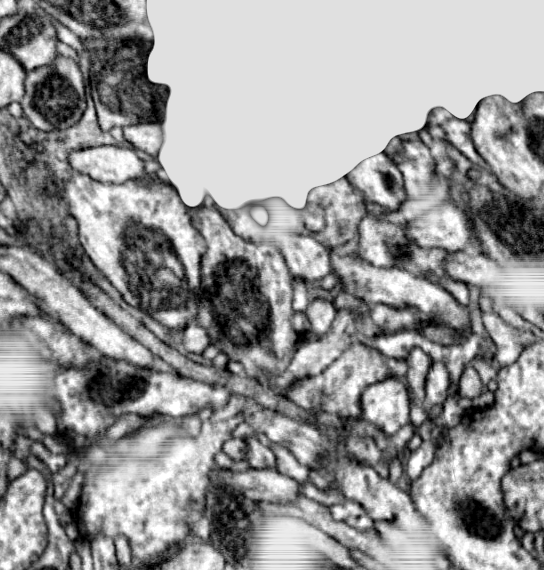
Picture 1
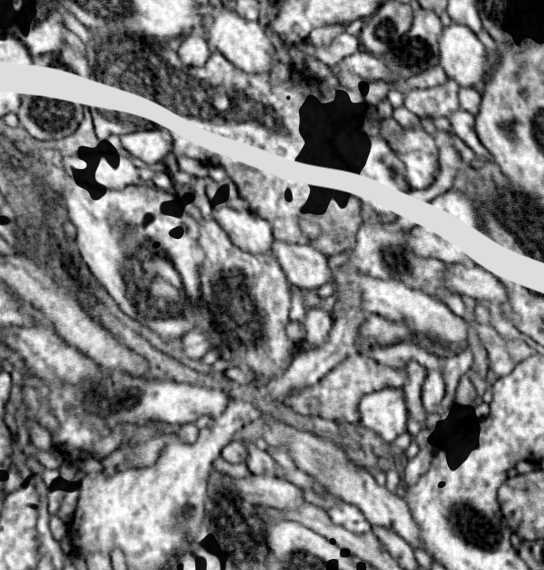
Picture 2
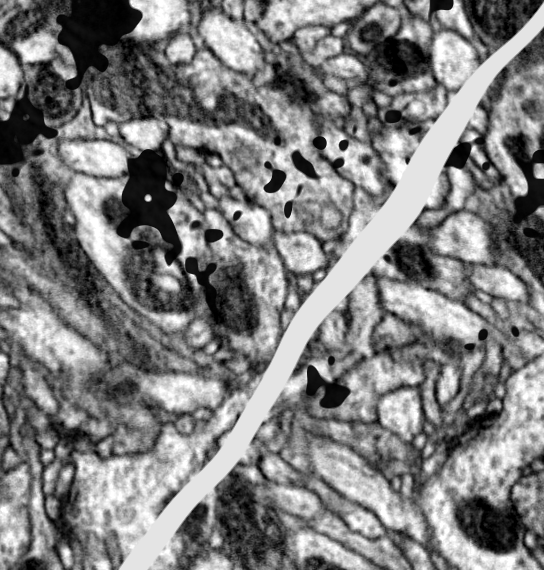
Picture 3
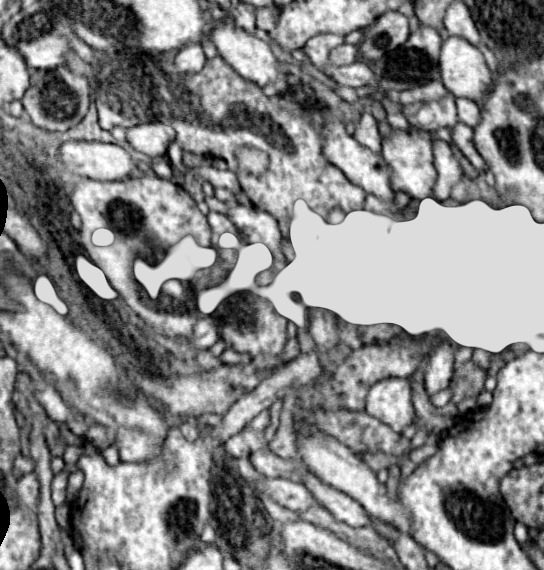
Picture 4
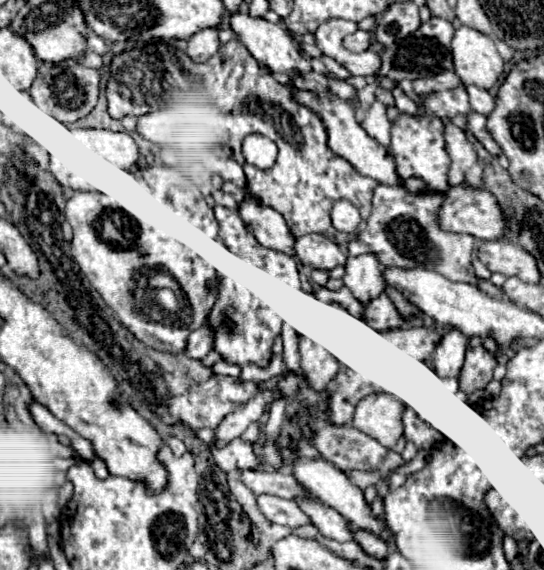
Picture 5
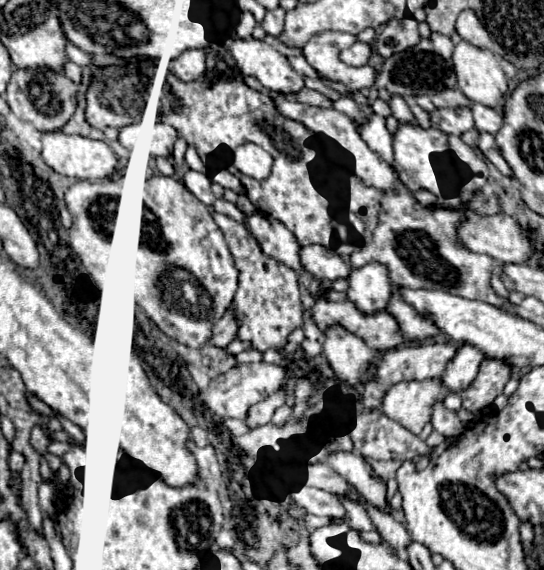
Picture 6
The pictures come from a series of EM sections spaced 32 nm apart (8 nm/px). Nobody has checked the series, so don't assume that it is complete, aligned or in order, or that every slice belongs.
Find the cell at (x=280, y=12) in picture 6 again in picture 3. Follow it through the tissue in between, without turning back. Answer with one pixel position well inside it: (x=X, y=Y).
(x=254, y=8)

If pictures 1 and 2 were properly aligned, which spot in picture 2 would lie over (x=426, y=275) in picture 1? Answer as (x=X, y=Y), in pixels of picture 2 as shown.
(x=422, y=286)

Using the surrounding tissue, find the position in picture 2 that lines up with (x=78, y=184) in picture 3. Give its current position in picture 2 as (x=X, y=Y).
(x=81, y=194)

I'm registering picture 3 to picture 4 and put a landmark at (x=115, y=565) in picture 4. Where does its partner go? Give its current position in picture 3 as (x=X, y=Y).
(x=105, y=558)

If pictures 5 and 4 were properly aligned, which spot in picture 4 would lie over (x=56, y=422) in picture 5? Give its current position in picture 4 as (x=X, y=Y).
(x=67, y=410)

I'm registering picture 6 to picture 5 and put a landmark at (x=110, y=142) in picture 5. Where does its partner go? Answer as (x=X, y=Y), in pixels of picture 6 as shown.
(x=89, y=150)

